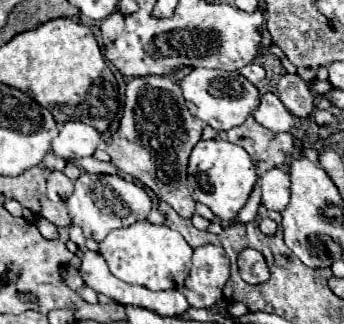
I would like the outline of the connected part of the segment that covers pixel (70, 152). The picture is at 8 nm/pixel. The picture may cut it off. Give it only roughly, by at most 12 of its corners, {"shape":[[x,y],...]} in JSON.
{"shape":[[66,121],[52,151],[62,159],[94,155],[102,135]]}

